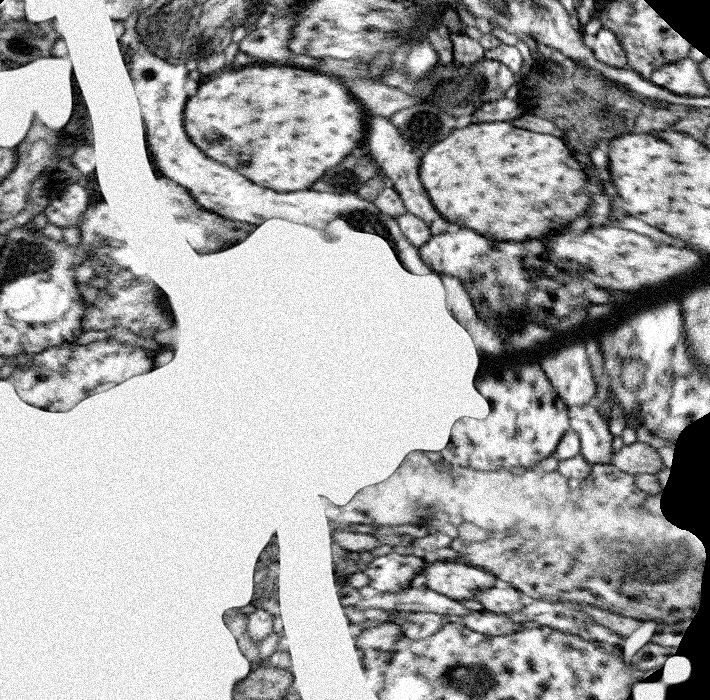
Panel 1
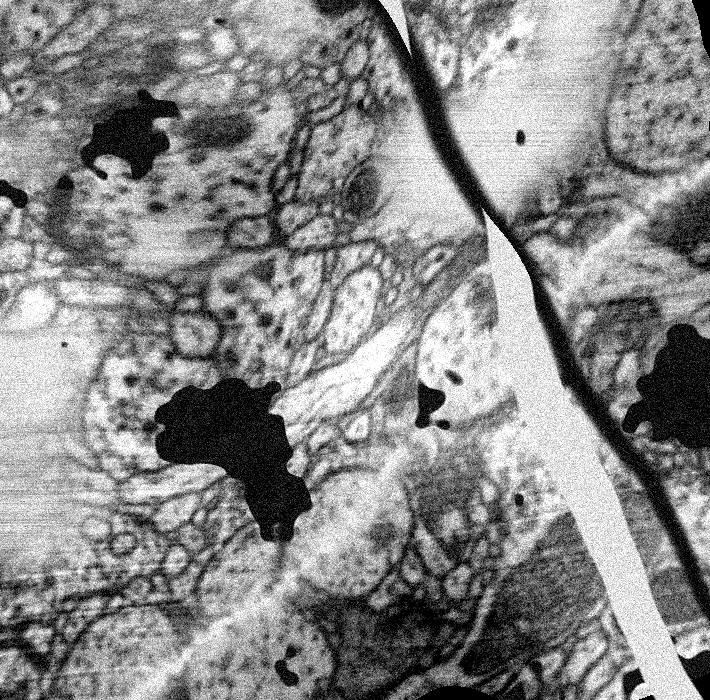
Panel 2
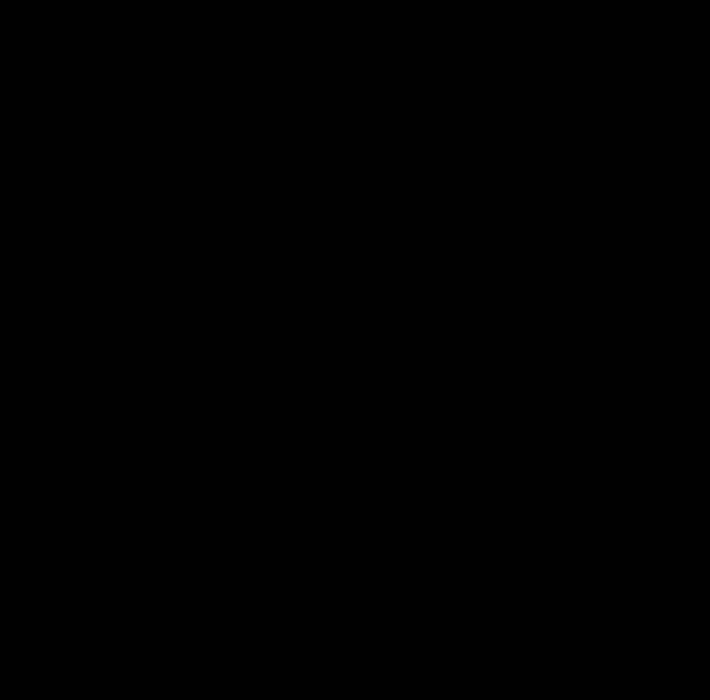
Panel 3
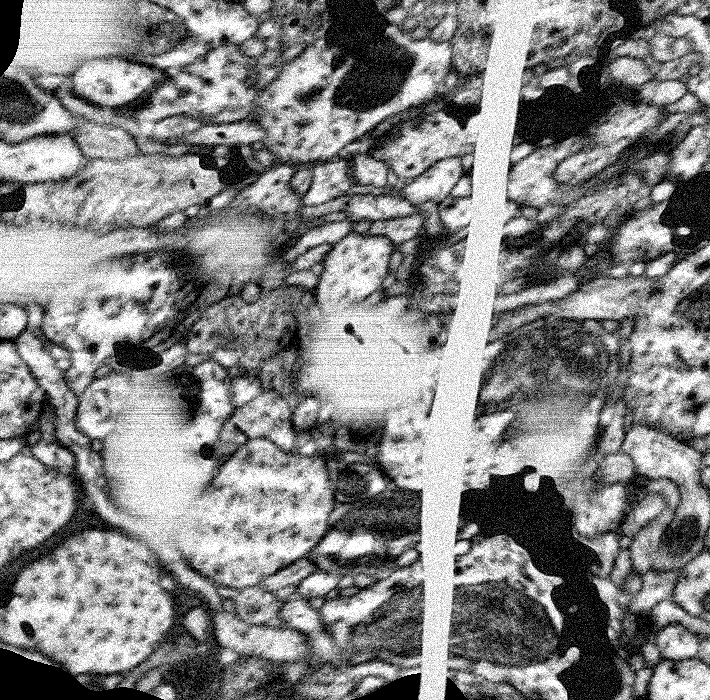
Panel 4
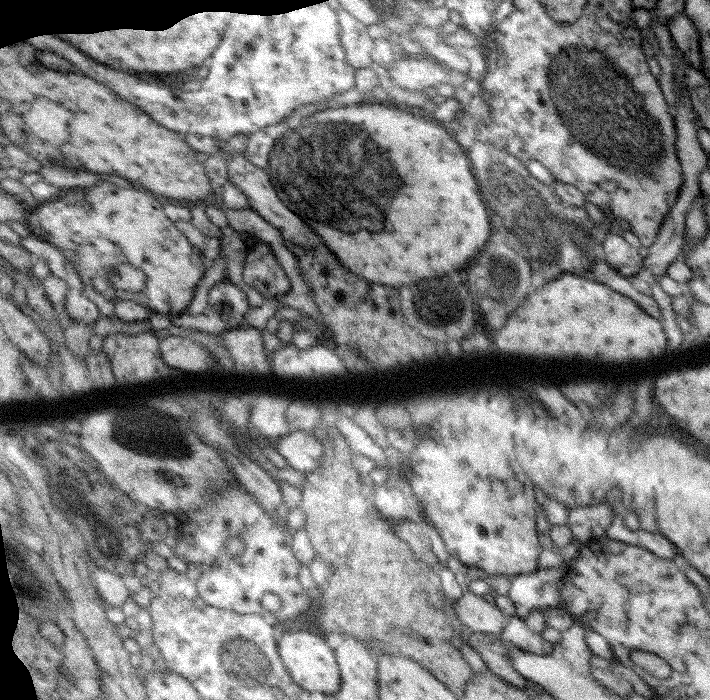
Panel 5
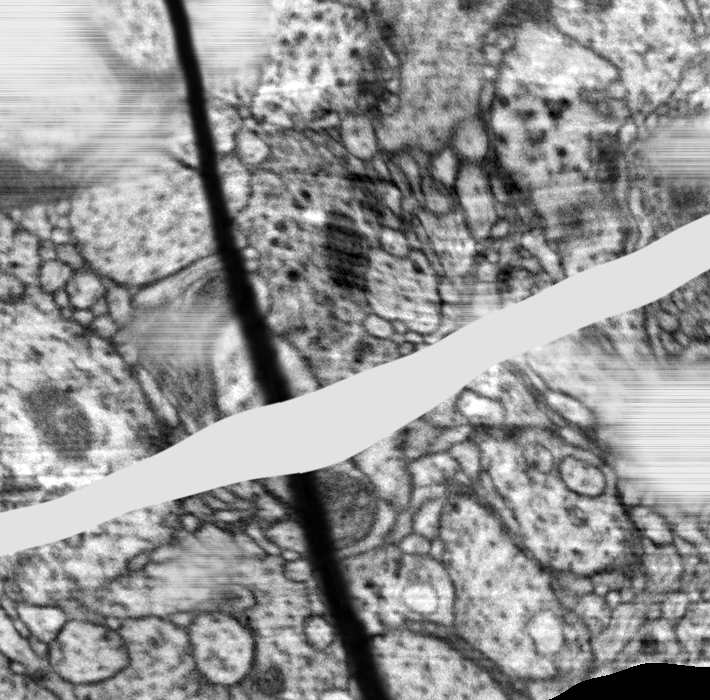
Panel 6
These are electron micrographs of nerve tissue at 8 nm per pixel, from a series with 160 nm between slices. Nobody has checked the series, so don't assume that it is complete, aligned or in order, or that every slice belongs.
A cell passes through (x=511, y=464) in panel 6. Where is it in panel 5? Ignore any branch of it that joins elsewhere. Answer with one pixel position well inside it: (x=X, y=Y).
(x=101, y=227)

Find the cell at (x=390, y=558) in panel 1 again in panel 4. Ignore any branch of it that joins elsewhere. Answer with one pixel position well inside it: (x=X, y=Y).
(x=166, y=21)

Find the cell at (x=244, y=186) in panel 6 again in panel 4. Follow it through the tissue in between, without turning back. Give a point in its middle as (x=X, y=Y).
(x=271, y=415)

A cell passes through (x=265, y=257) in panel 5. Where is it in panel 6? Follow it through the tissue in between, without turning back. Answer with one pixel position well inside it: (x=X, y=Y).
(x=440, y=412)

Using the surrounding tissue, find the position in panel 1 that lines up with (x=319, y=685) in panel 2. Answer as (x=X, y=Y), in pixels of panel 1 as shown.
(x=655, y=134)

